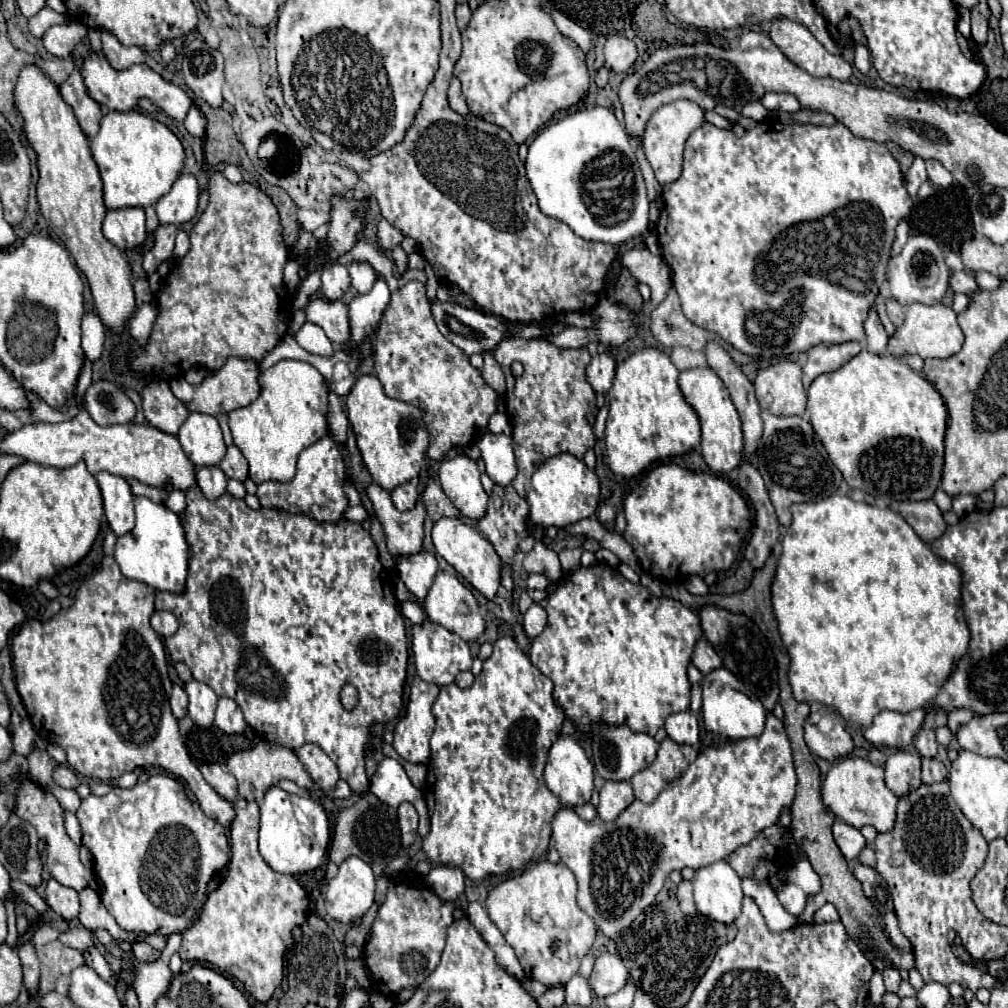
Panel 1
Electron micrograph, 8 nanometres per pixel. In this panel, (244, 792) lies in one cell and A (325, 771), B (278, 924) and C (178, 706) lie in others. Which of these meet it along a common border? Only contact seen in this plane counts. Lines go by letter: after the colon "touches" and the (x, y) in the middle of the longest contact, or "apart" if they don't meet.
A: touches (305, 768)
B: touches (247, 800)
C: apart

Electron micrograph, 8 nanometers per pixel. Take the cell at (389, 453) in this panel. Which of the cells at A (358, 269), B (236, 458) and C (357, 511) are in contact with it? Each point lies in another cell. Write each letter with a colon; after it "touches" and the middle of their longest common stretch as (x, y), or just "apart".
A: apart
B: apart
C: apart

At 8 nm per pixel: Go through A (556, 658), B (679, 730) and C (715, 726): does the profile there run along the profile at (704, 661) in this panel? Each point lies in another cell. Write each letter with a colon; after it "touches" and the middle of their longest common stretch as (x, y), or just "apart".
A: touches (694, 647)
B: apart
C: touches (712, 670)

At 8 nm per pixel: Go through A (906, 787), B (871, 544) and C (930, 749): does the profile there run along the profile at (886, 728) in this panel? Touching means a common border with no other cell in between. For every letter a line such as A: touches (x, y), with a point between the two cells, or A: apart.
A: touches (898, 749)
B: touches (894, 710)
C: touches (915, 737)

